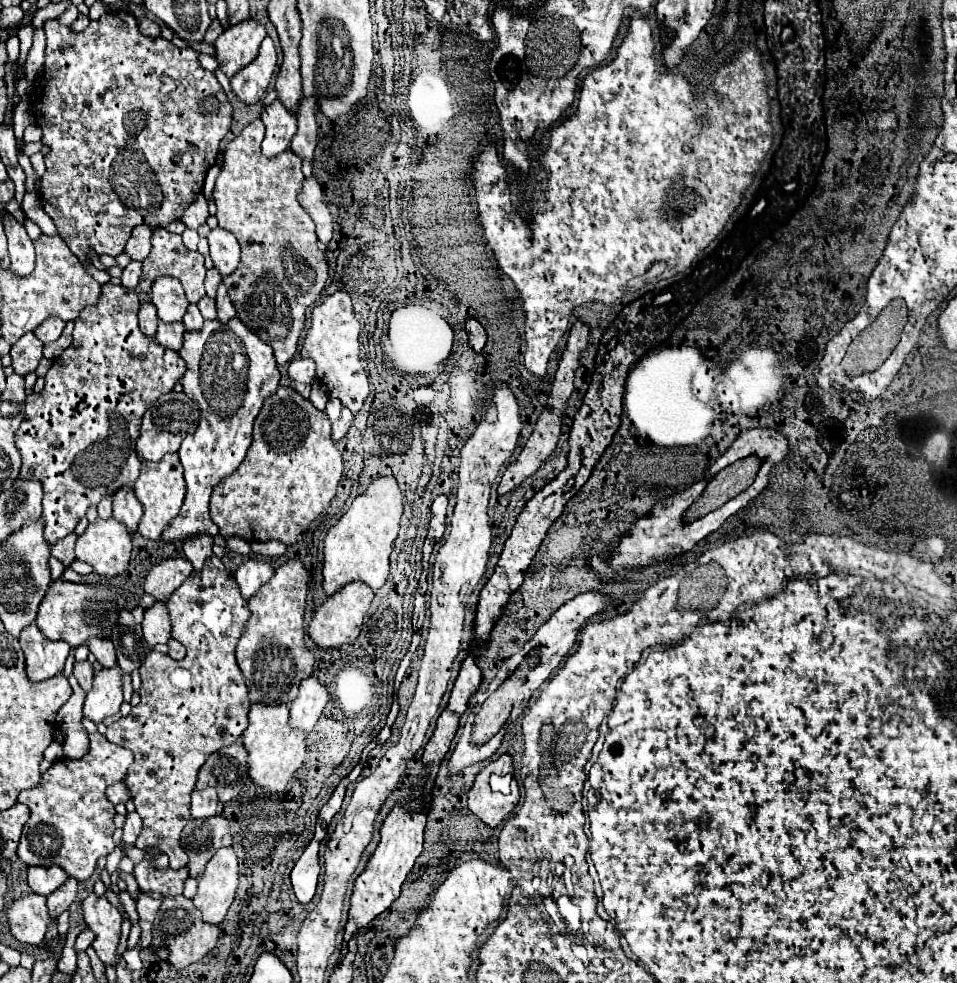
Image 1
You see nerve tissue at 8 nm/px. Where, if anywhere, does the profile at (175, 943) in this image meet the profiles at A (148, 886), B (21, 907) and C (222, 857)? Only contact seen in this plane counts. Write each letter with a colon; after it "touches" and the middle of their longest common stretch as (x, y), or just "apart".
A: touches (171, 895)
B: apart
C: touches (201, 914)

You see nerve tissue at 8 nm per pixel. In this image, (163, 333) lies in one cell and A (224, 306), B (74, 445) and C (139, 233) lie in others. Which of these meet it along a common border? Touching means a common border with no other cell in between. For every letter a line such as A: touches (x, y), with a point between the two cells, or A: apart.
A: apart
B: touches (164, 346)
C: apart

